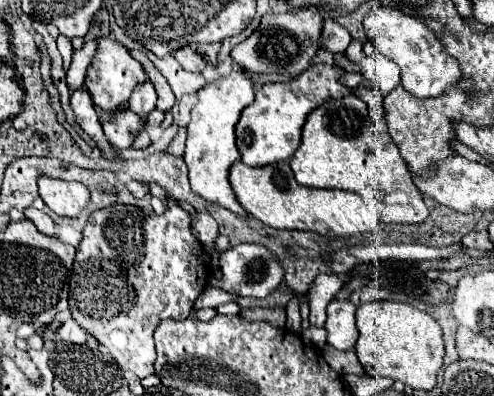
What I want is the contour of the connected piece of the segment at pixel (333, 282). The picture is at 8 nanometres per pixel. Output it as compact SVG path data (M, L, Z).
M318 275L316 281L308 289L308 305L310 305L310 325L324 327L326 323L326 305L340 291L342 279L336 275Z

